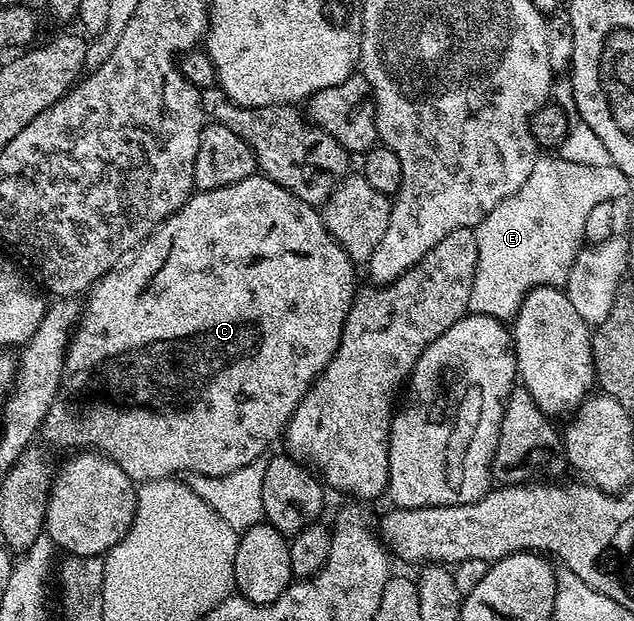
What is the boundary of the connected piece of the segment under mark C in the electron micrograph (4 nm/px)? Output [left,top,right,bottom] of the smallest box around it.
[47,173,355,485]

